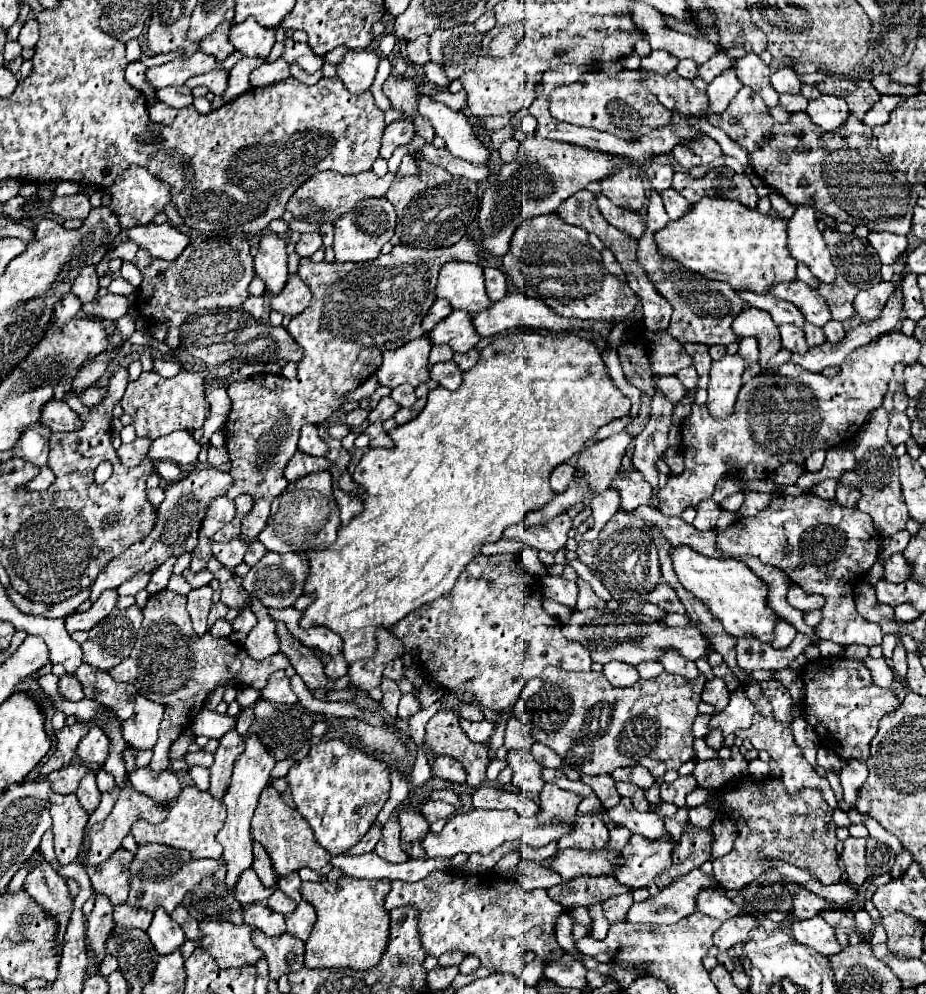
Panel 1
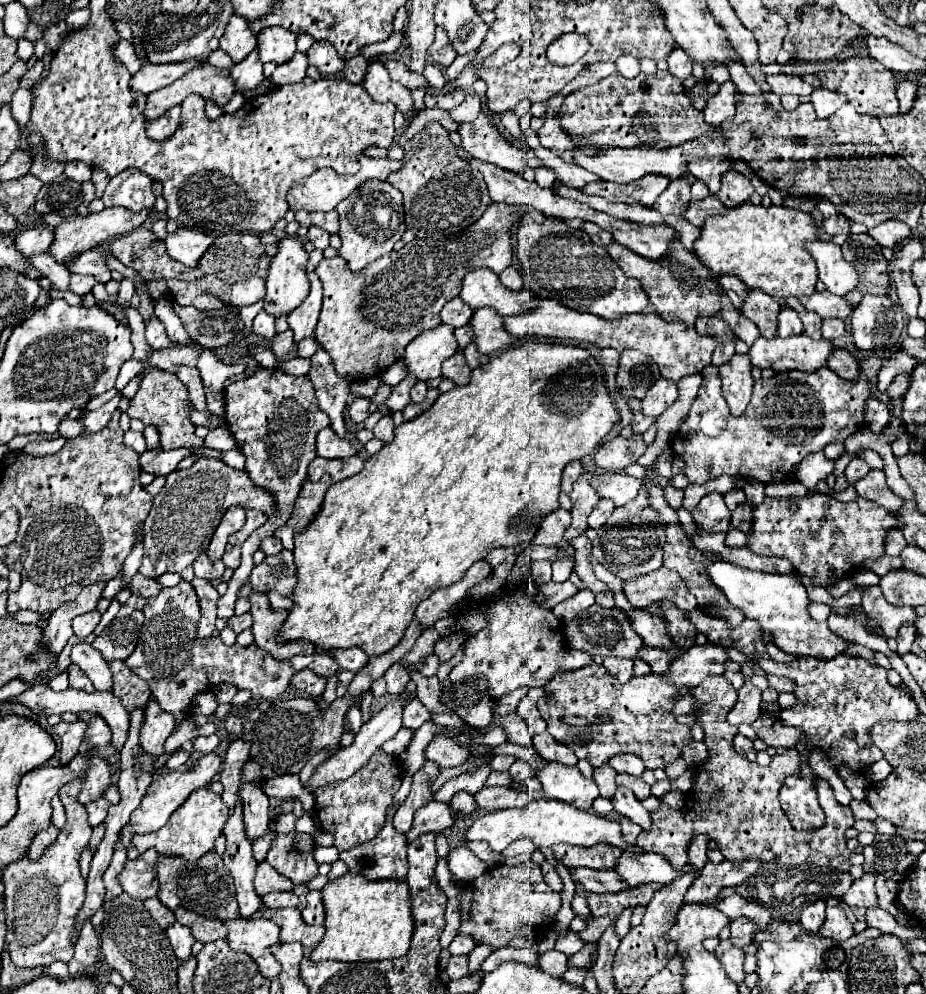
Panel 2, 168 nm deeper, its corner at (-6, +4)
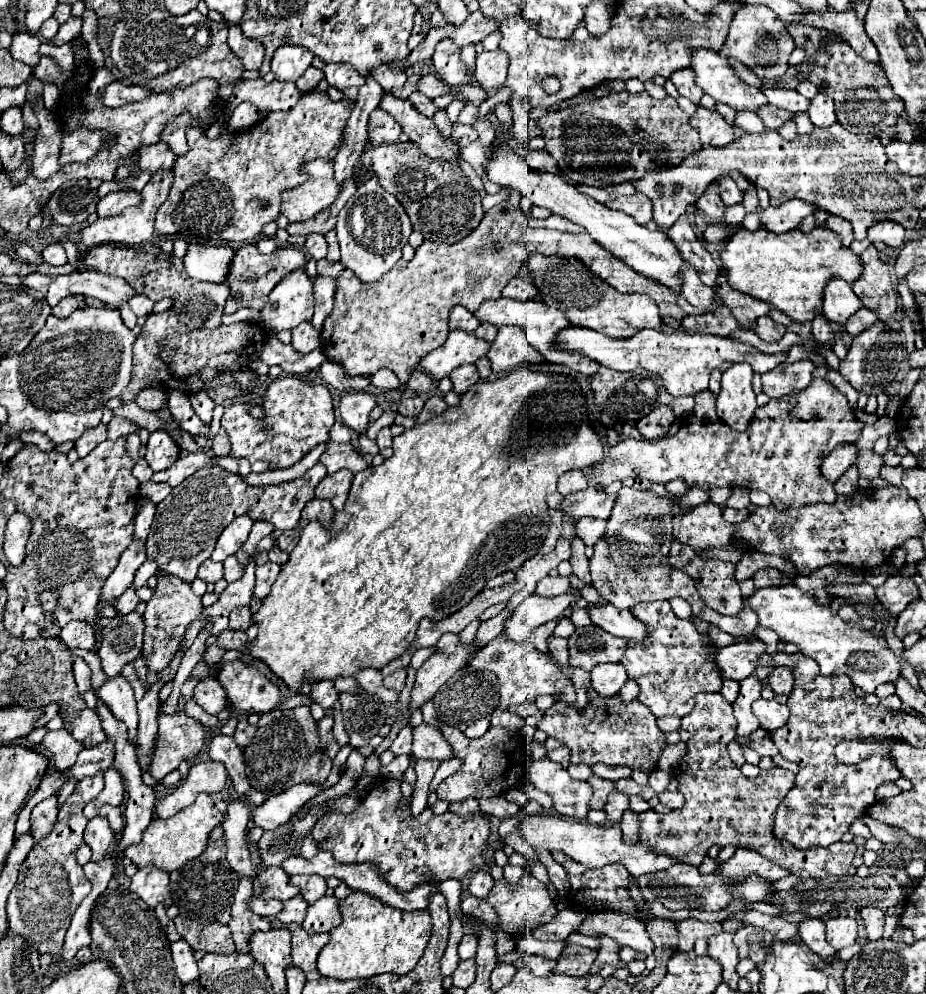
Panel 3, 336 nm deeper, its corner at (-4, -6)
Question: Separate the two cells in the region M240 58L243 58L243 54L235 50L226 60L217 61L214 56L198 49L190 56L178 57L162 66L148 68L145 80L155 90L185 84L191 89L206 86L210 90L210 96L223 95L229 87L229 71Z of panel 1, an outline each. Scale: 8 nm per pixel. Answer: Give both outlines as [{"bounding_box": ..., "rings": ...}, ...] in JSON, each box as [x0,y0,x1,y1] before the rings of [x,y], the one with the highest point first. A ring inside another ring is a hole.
[{"bounding_box":[145,49,243,90],"rings":[[[198,49],[190,56],[178,57],[172,62],[162,64],[162,66],[148,68],[145,71],[145,80],[155,90],[164,88],[164,86],[183,86],[189,78],[204,75],[206,72],[215,71],[215,69],[230,71],[240,58],[243,58],[243,54],[235,50],[226,60],[217,61],[214,56],[209,56]]]},{"bounding_box":[185,69,229,96],"rings":[[[215,69],[215,71],[206,72],[204,75],[197,75],[189,78],[185,82],[188,88],[194,89],[197,86],[206,86],[209,88],[210,96],[223,95],[229,87],[229,71],[225,69]]]}]

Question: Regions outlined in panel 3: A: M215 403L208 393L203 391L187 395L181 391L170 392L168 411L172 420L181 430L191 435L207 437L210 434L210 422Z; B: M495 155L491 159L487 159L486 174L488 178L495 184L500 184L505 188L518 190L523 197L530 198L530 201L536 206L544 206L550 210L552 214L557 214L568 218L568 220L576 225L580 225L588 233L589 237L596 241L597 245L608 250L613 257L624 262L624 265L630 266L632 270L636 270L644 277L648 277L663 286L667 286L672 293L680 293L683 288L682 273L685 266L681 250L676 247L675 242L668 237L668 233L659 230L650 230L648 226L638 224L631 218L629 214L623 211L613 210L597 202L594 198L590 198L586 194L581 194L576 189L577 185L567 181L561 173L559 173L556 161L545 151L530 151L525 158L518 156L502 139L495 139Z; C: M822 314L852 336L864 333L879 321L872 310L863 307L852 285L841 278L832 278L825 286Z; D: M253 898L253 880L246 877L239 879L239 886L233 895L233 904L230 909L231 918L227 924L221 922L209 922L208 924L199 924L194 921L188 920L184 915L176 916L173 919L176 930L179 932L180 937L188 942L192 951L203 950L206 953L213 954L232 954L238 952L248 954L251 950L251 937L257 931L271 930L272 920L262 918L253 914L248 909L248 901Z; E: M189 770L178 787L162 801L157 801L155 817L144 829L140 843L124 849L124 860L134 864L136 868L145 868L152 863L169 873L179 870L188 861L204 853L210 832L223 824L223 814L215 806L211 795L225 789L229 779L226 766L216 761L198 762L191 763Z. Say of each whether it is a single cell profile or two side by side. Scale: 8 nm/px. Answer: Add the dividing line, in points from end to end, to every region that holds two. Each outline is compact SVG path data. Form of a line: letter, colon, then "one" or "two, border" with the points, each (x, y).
A: two, border (189, 395), (188, 400), (191, 407), (198, 417), (205, 424), (209, 425)
B: two, border (525, 158), (525, 163), (533, 171), (558, 173)
C: two, border (862, 307), (846, 322), (844, 329)
D: two, border (227, 924), (231, 938), (235, 951)
E: two, border (211, 794), (201, 792), (193, 802), (175, 814), (165, 818), (154, 818)

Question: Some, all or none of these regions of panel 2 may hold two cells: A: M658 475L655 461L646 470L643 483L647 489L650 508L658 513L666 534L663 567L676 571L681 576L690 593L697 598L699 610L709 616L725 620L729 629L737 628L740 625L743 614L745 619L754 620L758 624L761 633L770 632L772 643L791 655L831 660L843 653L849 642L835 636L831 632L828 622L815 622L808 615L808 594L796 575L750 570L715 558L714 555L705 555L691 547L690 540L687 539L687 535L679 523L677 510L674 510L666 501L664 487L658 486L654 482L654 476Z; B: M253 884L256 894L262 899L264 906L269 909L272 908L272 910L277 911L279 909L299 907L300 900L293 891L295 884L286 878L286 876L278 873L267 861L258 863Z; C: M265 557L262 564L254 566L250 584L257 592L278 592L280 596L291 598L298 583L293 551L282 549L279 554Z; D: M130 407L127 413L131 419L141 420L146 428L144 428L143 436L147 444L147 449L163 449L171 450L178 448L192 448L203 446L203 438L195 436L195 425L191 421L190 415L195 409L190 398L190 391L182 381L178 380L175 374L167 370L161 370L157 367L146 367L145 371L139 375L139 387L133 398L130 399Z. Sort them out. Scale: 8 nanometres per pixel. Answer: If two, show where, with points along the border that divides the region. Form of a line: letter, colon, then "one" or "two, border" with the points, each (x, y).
A: two, border (718, 559), (711, 560), (706, 565), (705, 572), (713, 585), (741, 614)
B: two, border (292, 891), (270, 891), (261, 898)
C: one
D: two, border (146, 427), (150, 424), (156, 428), (158, 444), (161, 448)

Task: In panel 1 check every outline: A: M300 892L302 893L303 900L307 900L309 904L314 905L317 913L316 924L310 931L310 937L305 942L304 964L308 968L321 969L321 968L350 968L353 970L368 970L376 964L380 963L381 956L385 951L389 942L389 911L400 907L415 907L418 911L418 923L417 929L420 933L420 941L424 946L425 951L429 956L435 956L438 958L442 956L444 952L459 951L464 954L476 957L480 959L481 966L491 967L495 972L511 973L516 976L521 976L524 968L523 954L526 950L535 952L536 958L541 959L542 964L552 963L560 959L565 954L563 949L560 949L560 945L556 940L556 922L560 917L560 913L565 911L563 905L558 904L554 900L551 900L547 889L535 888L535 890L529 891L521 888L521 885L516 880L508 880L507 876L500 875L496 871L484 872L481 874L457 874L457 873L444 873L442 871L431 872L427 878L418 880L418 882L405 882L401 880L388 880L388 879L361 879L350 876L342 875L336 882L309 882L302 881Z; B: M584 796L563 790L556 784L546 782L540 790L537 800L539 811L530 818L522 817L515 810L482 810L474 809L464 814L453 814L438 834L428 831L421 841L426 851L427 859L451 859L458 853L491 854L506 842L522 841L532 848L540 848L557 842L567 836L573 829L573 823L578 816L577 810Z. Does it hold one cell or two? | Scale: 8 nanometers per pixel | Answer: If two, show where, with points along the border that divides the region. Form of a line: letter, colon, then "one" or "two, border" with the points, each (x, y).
A: two, border (391, 881), (388, 893), (384, 898), (384, 908), (388, 911)
B: two, border (536, 816), (541, 820), (559, 819), (563, 821), (571, 820), (573, 822)

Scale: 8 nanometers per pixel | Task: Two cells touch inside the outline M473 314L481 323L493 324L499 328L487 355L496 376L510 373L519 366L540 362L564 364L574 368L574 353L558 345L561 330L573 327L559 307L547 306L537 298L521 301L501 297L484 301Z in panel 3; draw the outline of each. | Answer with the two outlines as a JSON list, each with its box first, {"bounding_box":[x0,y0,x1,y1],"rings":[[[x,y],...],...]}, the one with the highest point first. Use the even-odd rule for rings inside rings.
[{"bounding_box":[473,297,574,368],"rings":[[[501,297],[497,300],[484,301],[473,314],[481,323],[493,324],[499,329],[502,326],[521,327],[521,329],[524,329],[529,346],[537,350],[544,357],[545,362],[564,364],[564,366],[574,368],[574,353],[566,351],[558,345],[561,330],[573,327],[570,319],[559,307],[547,306],[537,298],[521,301]]]},{"bounding_box":[487,326,545,376],"rings":[[[513,326],[498,329],[487,357],[496,376],[510,373],[519,366],[545,362],[544,357],[529,346],[524,329]]]}]

